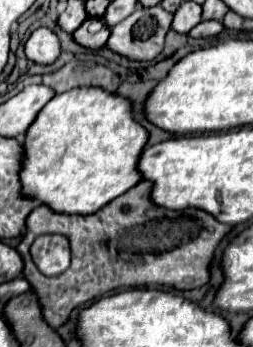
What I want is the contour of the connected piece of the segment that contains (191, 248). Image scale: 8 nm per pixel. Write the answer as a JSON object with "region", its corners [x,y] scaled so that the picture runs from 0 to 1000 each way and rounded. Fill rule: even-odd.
{"region":[[[549,527],[510,545],[494,562],[447,573],[407,602],[360,620],[265,620],[202,608],[186,591],[146,591],[107,625],[107,677],[91,683],[67,723],[99,752],[99,804],[154,844],[170,890],[186,896],[186,850],[312,850],[320,873],[344,862],[383,862],[431,839],[478,827],[549,827],[557,816],[589,821],[668,821],[708,839],[802,827],[834,810],[834,752],[874,689],[913,666],[913,648],[842,631],[818,608],[731,602],[731,608],[652,608],[644,597],[605,597],[589,585],[589,527]],[[518,585],[518,608],[494,614],[486,591]],[[589,608],[589,643],[557,637],[526,614]],[[178,671],[257,671],[281,695],[281,769],[217,798],[170,793],[123,746],[123,700],[146,677]],[[549,695],[581,695],[589,712],[526,712]]]}

